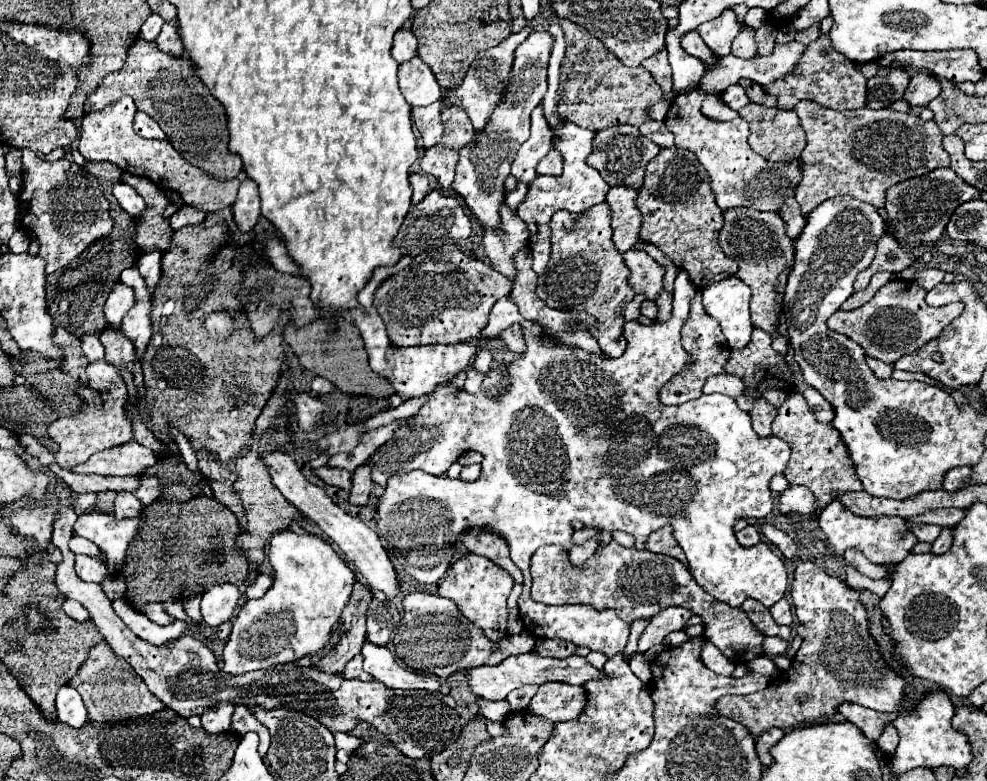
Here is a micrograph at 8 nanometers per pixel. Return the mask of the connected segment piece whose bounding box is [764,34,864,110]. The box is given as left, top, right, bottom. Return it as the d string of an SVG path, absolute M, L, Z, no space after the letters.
M822 34L818 40L806 46L806 52L800 58L800 64L794 74L776 80L764 90L768 90L768 94L774 94L778 98L778 108L794 108L798 100L814 100L824 108L852 110L852 108L862 108L862 102L864 102L860 66L852 64L852 60L832 50L830 34Z

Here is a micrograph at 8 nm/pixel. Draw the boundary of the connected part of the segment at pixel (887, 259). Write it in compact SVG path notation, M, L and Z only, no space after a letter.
M888 234L884 236L884 240L880 240L878 244L878 252L876 252L876 260L872 260L872 264L860 272L860 276L856 278L856 284L854 284L854 290L860 292L860 290L866 290L870 278L876 274L876 272L892 272L892 274L900 274L904 268L908 268L912 262L916 262L916 256L912 252L910 246L898 242L896 236Z

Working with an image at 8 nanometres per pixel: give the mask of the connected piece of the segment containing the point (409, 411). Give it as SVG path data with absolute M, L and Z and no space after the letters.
M418 396L418 398L410 398L410 400L402 402L398 408L392 408L394 420L396 420L396 418L408 418L408 416L414 416L414 414L420 410L420 406L422 406L424 402L428 402L428 400L430 400L430 396Z

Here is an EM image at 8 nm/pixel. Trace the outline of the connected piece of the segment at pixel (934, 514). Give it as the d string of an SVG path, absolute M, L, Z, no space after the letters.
M946 508L946 510L932 510L932 512L926 512L926 514L920 514L912 520L906 520L908 528L912 524L918 524L918 522L926 522L926 524L938 524L942 528L954 528L962 518L964 518L964 508Z

